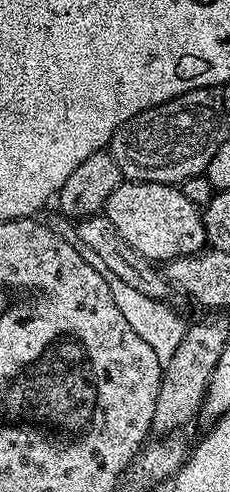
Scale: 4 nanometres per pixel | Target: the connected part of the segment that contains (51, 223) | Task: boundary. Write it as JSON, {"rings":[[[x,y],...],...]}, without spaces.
{"rings":[[[54,208],[50,209],[47,209],[41,217],[40,221],[42,226],[48,228],[49,231],[55,232],[56,236],[60,236],[66,243],[72,244],[73,247],[78,248],[80,256],[82,256],[92,268],[96,269],[96,272],[99,272],[100,276],[103,276],[104,282],[109,286],[109,291],[112,292],[112,298],[117,308],[123,313],[124,320],[127,320],[132,330],[136,332],[142,340],[152,345],[153,351],[156,353],[156,358],[160,360],[162,366],[166,366],[167,362],[172,360],[172,355],[176,352],[177,345],[180,344],[183,336],[186,334],[187,325],[185,320],[183,321],[166,305],[168,303],[163,299],[146,296],[142,292],[137,291],[136,288],[129,287],[124,280],[120,279],[120,276],[116,275],[116,272],[112,271],[112,268],[108,267],[108,264],[106,264],[92,248],[88,248],[80,242],[77,225],[73,221],[70,221],[62,211]]]}

